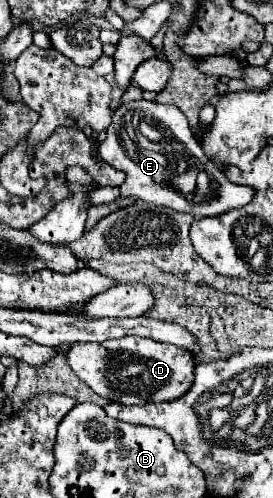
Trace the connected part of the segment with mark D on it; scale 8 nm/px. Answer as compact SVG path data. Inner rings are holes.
M122 337L122 339L110 339L104 343L72 343L66 351L66 359L70 369L76 373L80 381L86 381L86 385L98 393L100 397L120 403L120 405L146 405L146 403L162 403L162 401L176 401L194 383L194 357L176 345L170 343L158 343L148 337Z

